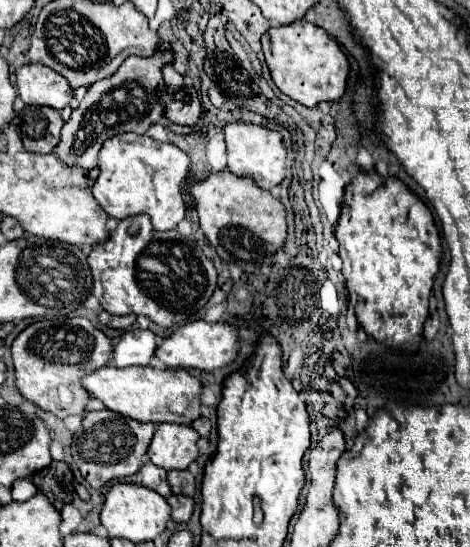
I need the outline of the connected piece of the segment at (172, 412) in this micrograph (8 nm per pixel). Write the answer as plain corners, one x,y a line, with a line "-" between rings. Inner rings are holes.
106,366
100,370
94,370
82,378
84,388
98,400
104,402
106,408
124,414
128,418
134,418
138,422
174,422
174,424
192,424
196,418
200,418
200,394
202,394
202,382
188,374
188,370
158,370
158,368
116,368

